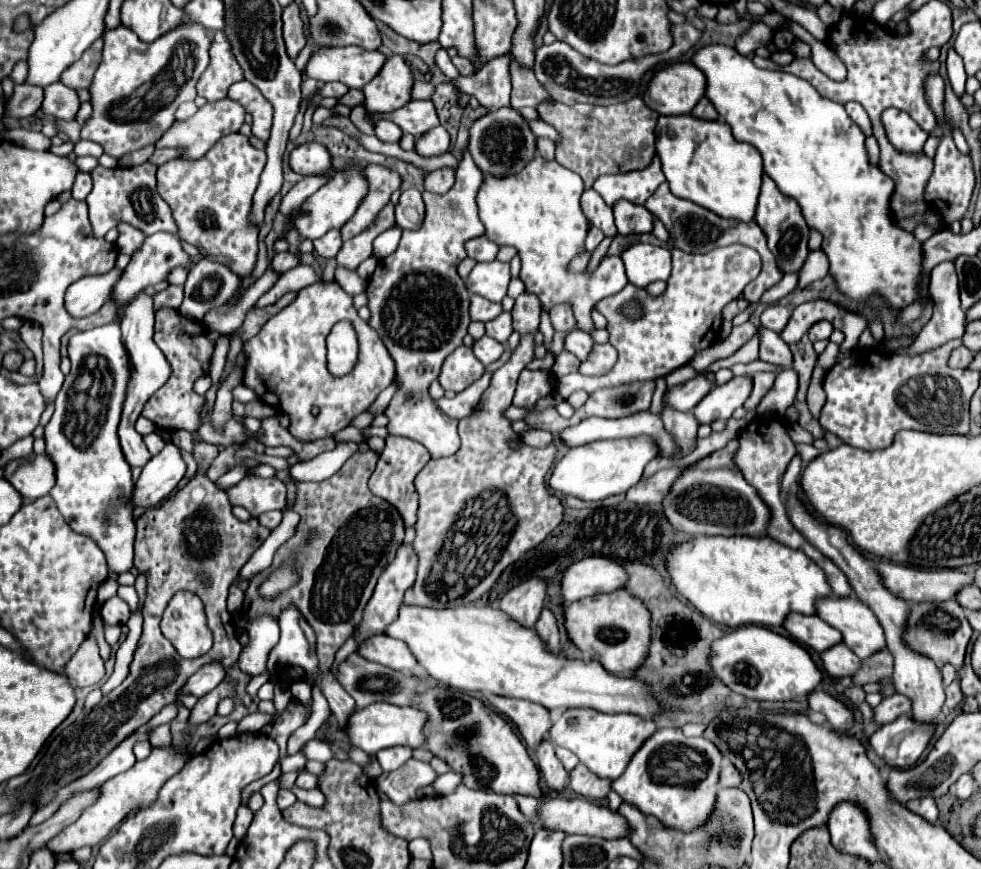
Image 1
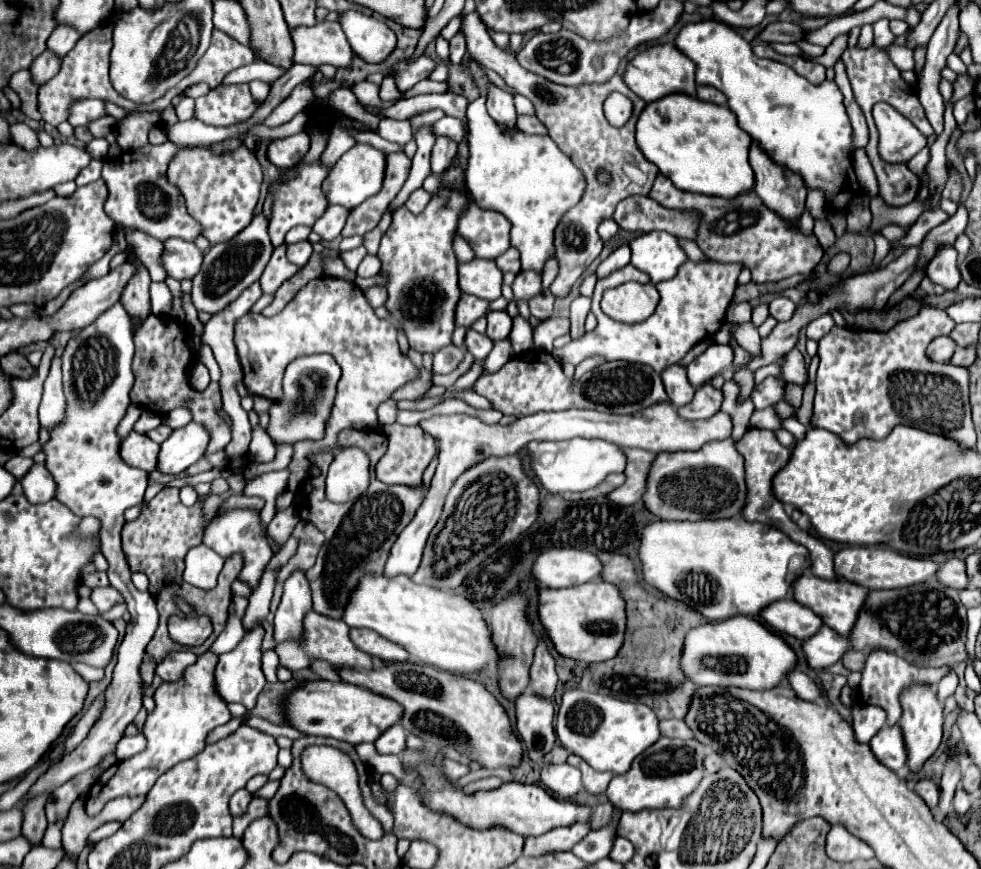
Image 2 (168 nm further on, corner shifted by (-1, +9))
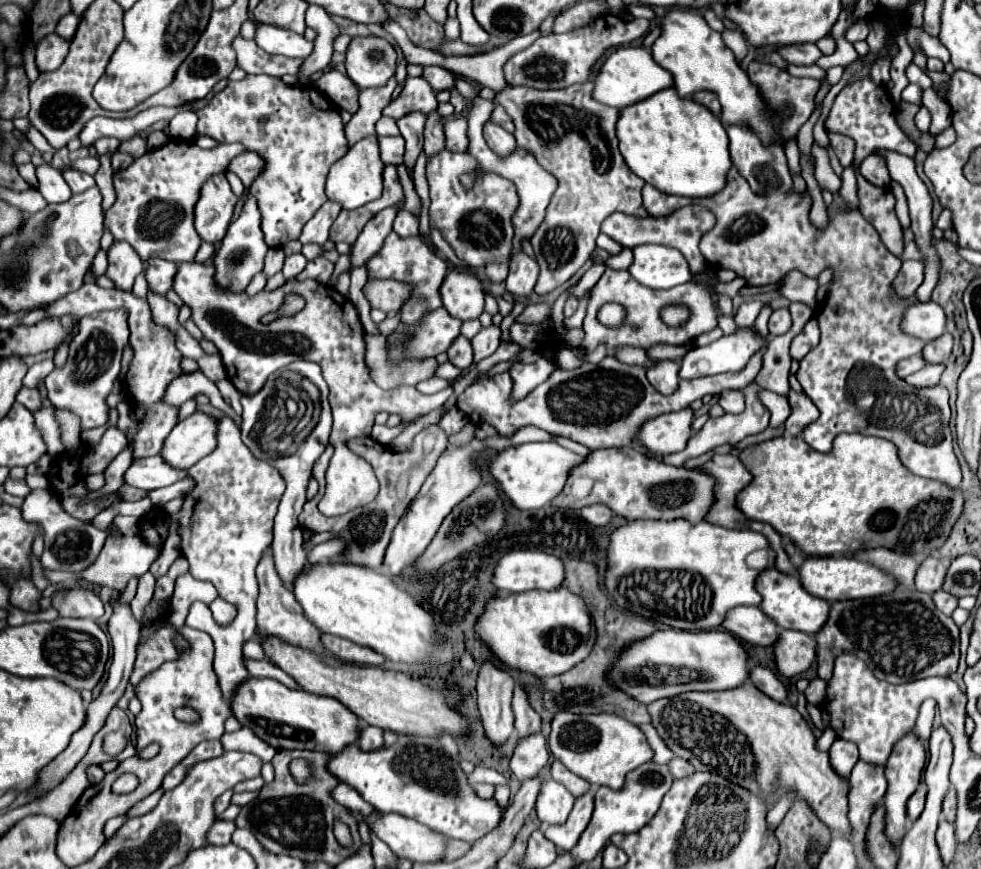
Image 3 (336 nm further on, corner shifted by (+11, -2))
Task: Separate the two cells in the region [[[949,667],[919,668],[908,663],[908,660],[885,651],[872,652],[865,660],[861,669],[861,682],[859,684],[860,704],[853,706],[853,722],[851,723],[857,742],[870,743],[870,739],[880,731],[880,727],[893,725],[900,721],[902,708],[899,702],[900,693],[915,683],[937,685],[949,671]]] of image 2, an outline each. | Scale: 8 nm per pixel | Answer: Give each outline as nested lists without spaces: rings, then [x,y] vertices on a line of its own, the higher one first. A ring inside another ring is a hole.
[[[872,652],[871,656],[868,656],[867,660],[865,660],[864,668],[861,669],[862,680],[858,688],[861,693],[861,703],[876,704],[877,707],[884,708],[887,713],[887,725],[896,724],[900,721],[902,715],[902,708],[899,702],[900,693],[915,683],[936,686],[937,682],[941,680],[949,670],[949,667],[919,668],[892,652]]]
[[[856,704],[853,706],[853,722],[851,723],[857,742],[870,743],[870,739],[887,725],[887,713],[876,704]]]

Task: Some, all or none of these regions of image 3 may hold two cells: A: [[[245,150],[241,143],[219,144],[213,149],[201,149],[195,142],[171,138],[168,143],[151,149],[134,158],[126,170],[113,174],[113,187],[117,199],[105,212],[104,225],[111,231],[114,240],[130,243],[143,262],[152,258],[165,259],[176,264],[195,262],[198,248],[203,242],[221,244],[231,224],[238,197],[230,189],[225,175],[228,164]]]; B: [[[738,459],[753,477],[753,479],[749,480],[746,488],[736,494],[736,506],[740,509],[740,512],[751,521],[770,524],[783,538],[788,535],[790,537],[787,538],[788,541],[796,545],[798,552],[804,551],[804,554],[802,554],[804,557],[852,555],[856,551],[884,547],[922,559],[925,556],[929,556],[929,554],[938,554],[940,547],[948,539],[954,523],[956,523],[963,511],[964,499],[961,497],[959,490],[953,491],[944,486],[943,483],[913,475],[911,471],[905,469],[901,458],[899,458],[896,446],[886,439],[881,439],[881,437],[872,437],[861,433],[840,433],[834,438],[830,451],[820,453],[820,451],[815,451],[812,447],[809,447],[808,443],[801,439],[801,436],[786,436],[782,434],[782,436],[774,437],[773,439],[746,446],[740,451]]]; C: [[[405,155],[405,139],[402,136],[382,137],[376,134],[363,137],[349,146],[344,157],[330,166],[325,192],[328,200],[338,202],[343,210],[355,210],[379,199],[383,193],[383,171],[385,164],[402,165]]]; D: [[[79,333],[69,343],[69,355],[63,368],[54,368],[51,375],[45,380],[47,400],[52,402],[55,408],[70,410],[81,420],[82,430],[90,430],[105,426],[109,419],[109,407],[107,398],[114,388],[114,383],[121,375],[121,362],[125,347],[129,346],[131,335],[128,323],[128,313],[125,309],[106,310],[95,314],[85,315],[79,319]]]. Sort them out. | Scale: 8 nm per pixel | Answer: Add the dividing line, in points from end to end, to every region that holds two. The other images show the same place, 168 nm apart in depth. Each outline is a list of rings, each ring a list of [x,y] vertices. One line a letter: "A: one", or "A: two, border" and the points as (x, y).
A: two, border (224, 172), (214, 174), (200, 188), (196, 199), (193, 225), (203, 241)
B: one
C: two, border (379, 137), (378, 150), (381, 161), (384, 164)
D: one

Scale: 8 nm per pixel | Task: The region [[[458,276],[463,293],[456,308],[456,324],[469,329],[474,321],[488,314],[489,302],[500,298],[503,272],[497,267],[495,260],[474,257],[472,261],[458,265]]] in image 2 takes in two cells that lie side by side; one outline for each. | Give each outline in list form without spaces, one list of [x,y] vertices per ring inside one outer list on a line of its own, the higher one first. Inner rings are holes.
[[[474,257],[472,261],[458,265],[459,285],[463,294],[471,294],[487,302],[501,296],[503,272],[497,267],[495,260]]]
[[[462,293],[456,308],[456,324],[469,329],[469,326],[471,326],[474,321],[481,318],[481,316],[486,316],[488,312],[489,302],[487,302],[487,300],[471,294]]]

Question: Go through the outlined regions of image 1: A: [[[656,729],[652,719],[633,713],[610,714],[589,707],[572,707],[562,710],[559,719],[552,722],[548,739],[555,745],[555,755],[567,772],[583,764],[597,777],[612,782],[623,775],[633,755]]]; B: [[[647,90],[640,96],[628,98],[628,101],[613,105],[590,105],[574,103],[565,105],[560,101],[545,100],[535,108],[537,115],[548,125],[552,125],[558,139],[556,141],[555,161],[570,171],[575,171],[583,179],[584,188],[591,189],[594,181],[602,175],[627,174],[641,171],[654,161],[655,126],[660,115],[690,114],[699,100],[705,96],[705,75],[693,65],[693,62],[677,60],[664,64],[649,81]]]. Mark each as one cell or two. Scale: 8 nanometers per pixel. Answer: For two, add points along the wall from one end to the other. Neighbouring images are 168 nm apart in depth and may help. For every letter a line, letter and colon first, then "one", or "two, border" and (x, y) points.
A: two, border (555, 746), (563, 746), (570, 750), (580, 763)
B: two, border (641, 95), (643, 102), (659, 115)

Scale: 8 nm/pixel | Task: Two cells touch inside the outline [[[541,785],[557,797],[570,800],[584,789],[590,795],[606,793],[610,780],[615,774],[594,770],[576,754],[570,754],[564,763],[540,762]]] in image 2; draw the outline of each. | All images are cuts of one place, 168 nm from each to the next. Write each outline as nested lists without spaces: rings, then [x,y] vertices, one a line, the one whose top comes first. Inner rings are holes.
[[[570,754],[567,763],[580,770],[582,787],[590,795],[606,793],[608,784],[610,784],[610,780],[612,780],[615,775],[608,771],[600,772],[594,770],[583,758],[576,756],[576,754]]]
[[[540,762],[541,785],[557,797],[557,799],[570,800],[583,789],[581,773],[575,766],[564,763]]]

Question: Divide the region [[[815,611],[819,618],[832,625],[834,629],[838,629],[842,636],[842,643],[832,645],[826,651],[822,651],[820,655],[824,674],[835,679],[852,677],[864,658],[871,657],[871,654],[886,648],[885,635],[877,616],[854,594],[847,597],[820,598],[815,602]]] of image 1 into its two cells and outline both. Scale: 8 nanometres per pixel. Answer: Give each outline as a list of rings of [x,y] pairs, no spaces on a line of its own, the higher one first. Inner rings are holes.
[[[854,594],[847,597],[829,596],[815,602],[816,615],[840,631],[842,642],[847,648],[862,660],[871,657],[871,654],[886,648],[883,628],[869,607],[864,605]]]
[[[843,642],[832,645],[826,651],[822,651],[820,658],[824,674],[835,679],[847,676],[852,677],[856,673],[856,669],[859,669],[862,661]]]

